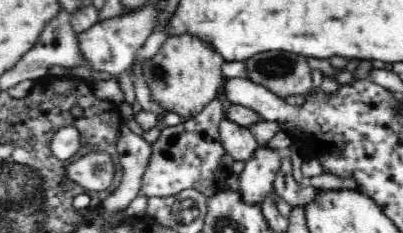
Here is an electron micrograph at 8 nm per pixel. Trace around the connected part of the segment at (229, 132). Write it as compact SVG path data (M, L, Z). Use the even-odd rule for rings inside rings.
M222 120L219 133L224 149L236 161L248 162L263 147L260 142L256 141L252 131L246 127L239 126L232 120Z

